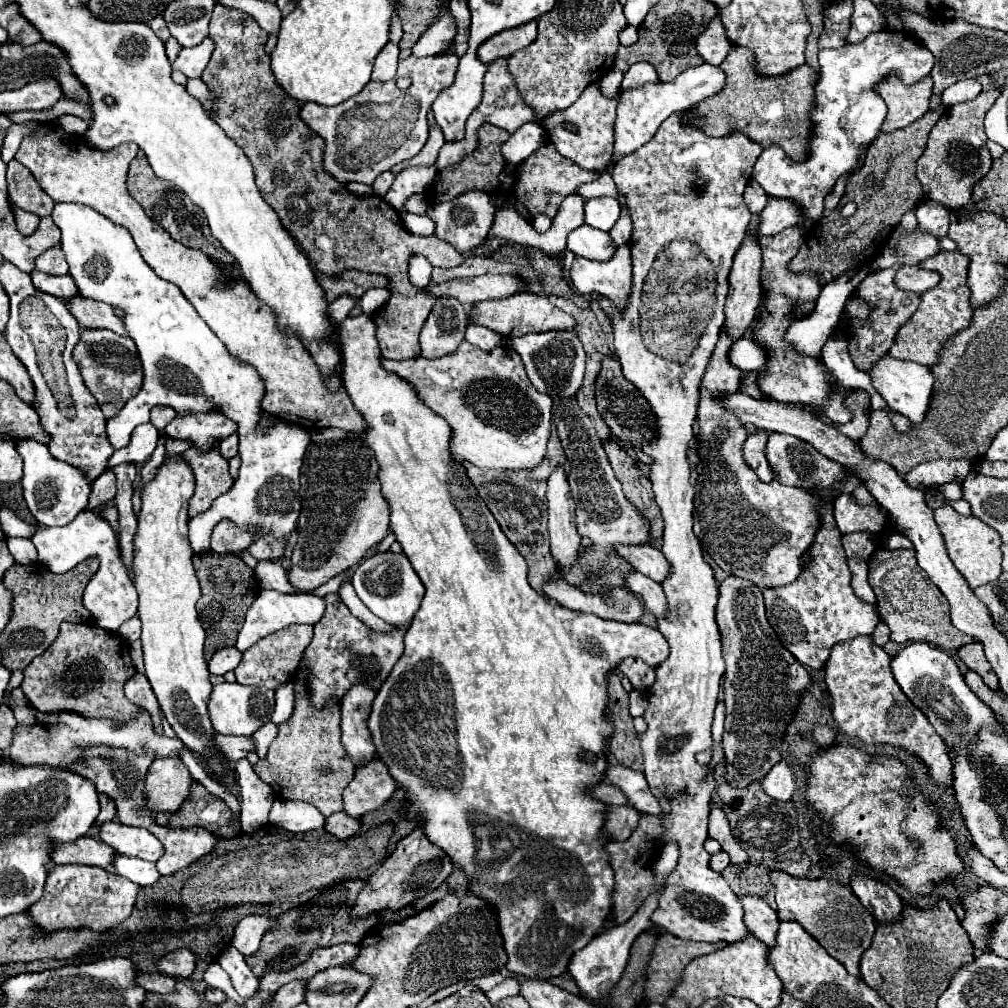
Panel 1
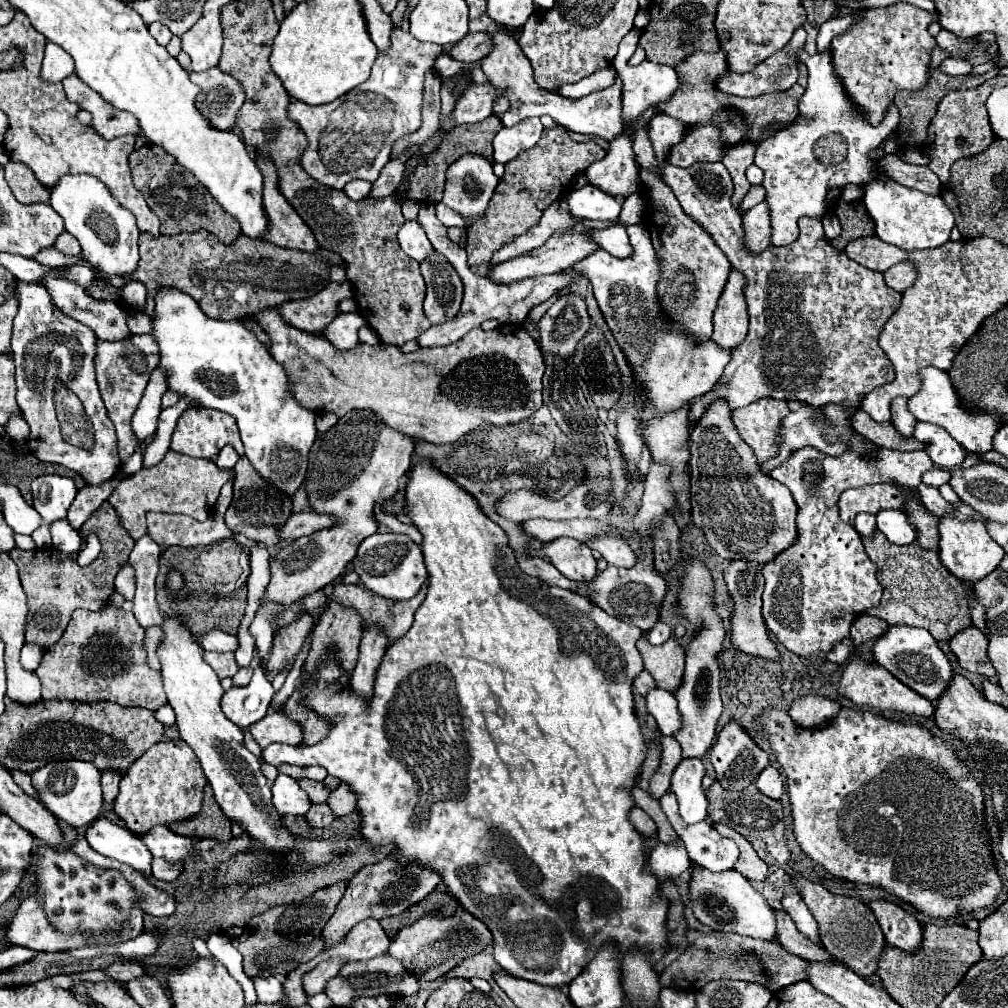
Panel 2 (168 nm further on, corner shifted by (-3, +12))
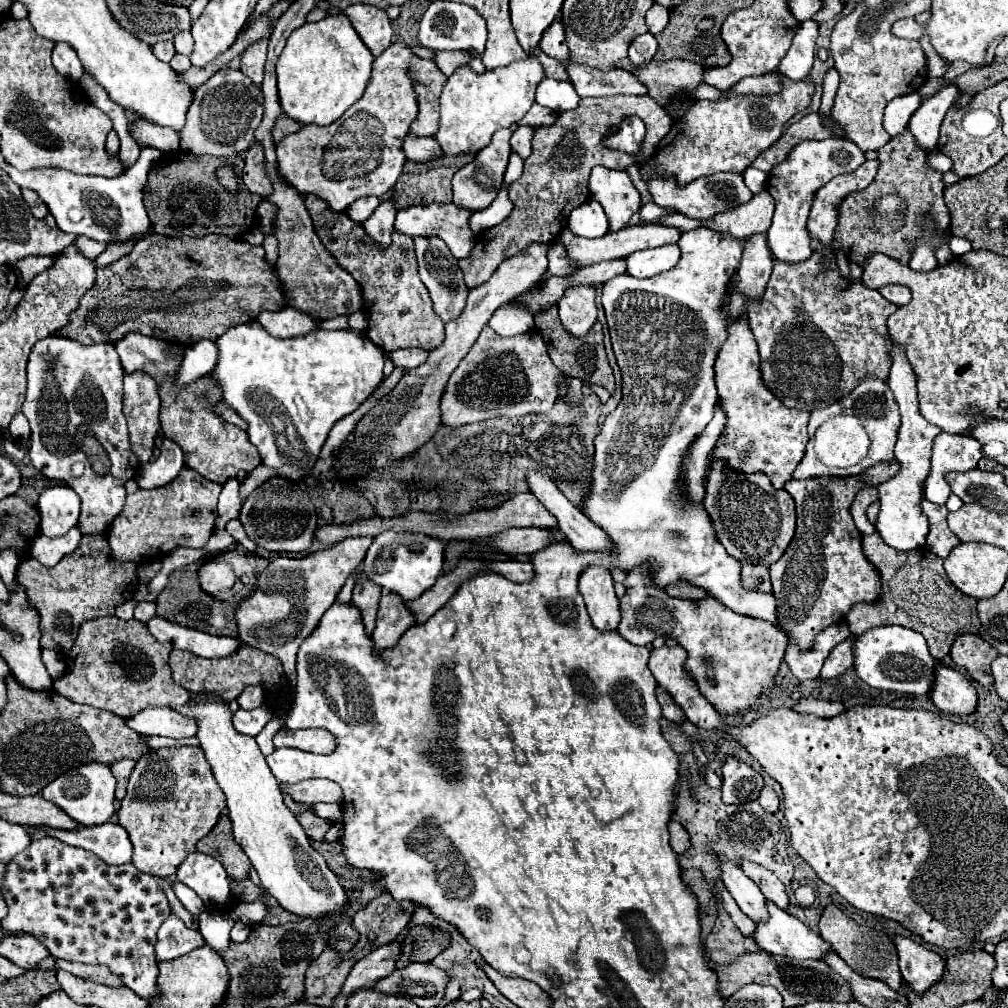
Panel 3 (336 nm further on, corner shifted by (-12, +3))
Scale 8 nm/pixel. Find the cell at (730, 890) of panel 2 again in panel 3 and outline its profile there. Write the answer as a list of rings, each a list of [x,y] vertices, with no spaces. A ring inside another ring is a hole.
[[[767,900],[767,914],[769,918],[763,924],[755,924],[753,940],[759,950],[789,958],[813,960],[819,960],[831,950],[831,946],[819,934],[811,932],[799,918],[787,914],[771,900]]]

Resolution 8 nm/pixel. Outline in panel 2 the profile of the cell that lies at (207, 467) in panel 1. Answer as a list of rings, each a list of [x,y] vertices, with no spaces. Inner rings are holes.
[[[168,451],[160,465],[152,469],[140,469],[138,473],[124,477],[108,497],[108,503],[118,513],[120,523],[128,531],[128,535],[134,541],[138,541],[142,535],[148,533],[146,527],[148,511],[182,513],[194,517],[196,521],[206,521],[214,509],[222,485],[230,479],[230,475],[232,471],[218,471],[214,461],[210,459],[194,459],[182,453]]]

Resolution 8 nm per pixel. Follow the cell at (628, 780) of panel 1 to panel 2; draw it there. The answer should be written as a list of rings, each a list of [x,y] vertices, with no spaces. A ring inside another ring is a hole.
[[[670,791],[664,797],[660,797],[660,805],[662,805],[662,811],[666,813],[668,821],[676,829],[678,837],[684,841],[688,857],[694,863],[698,863],[700,867],[704,867],[712,873],[728,871],[734,867],[734,863],[740,857],[738,845],[734,841],[718,835],[718,831],[712,825],[708,825],[706,821],[686,825],[682,821],[682,817],[678,815],[676,795]]]

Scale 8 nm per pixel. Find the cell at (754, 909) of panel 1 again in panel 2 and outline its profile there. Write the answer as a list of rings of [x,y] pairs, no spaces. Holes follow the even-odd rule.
[[[776,911],[776,923],[778,923],[778,941],[790,953],[794,953],[802,959],[808,959],[808,961],[816,961],[816,963],[840,963],[824,947],[818,947],[804,933],[800,933],[788,913]]]

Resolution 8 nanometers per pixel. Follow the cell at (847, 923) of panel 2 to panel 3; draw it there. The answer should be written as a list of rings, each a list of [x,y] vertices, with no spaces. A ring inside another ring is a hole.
[[[827,904],[823,914],[821,914],[821,920],[819,920],[819,934],[823,936],[823,940],[827,940],[831,944],[831,948],[855,972],[859,972],[867,978],[883,980],[891,990],[901,988],[901,972],[899,972],[899,964],[897,964],[897,950],[895,950],[895,944],[891,942],[891,938],[885,932],[875,930],[871,926],[861,926],[855,920],[851,920],[849,916],[845,916],[835,904]]]

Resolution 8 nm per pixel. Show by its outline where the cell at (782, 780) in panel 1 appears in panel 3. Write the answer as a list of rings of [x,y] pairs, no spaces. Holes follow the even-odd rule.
[[[765,786],[761,790],[761,796],[759,796],[759,804],[763,806],[765,812],[771,812],[775,814],[779,810],[779,794],[771,788],[771,786]]]

